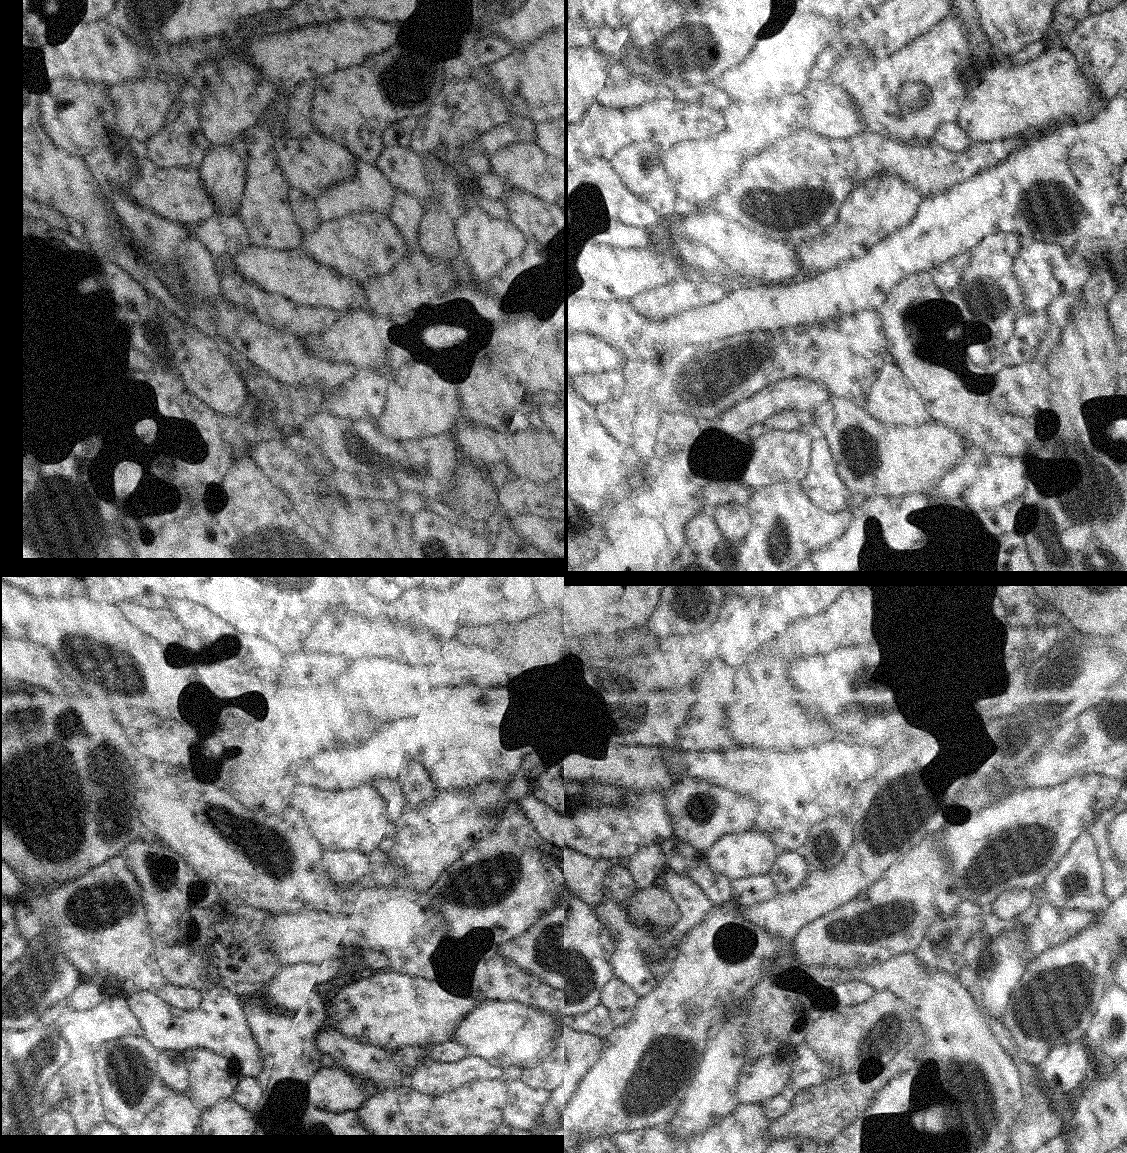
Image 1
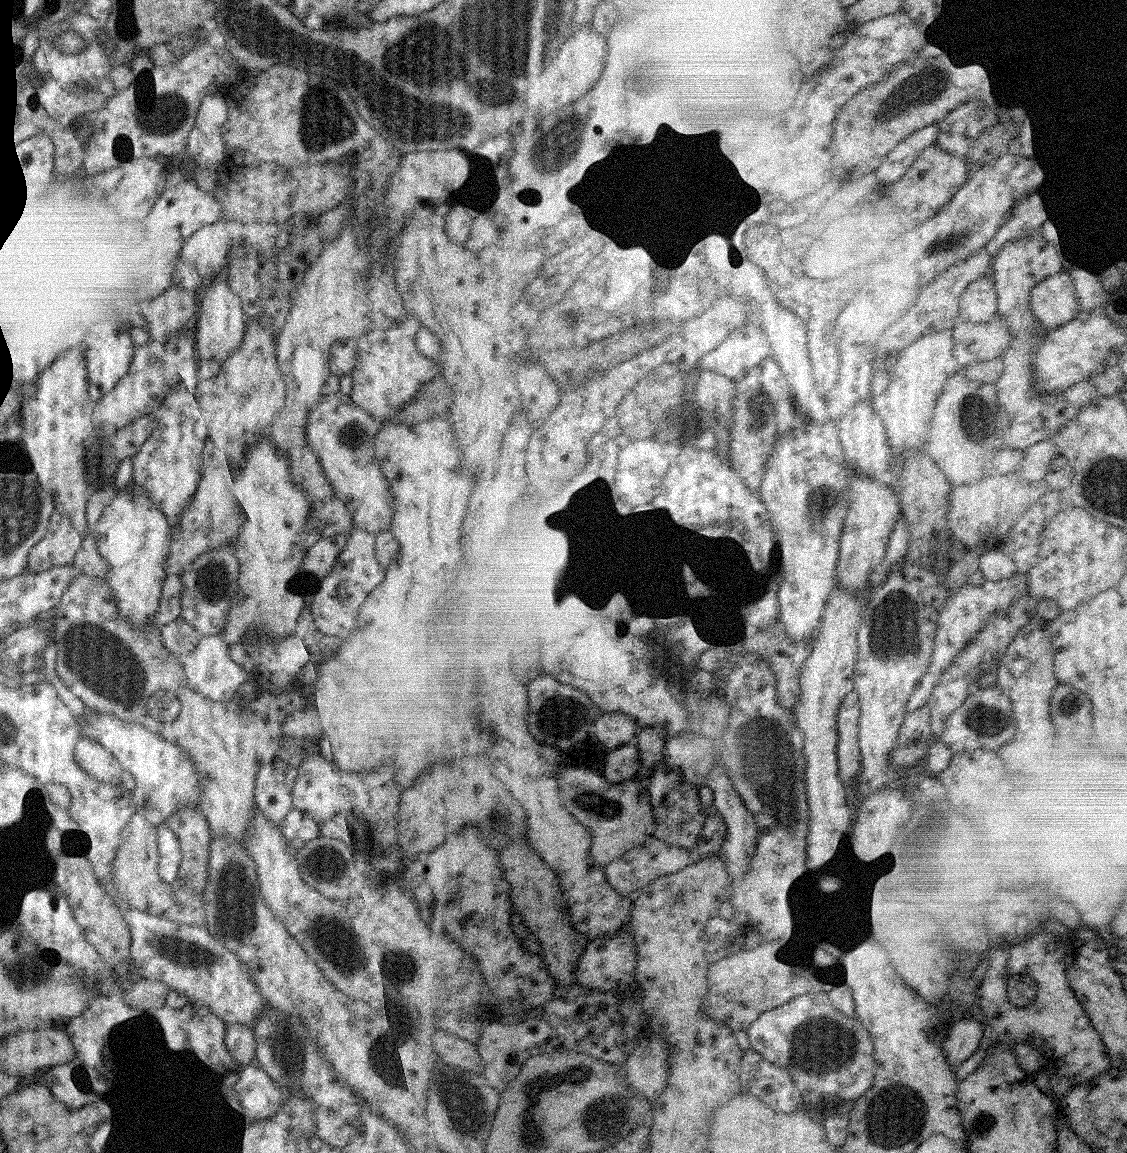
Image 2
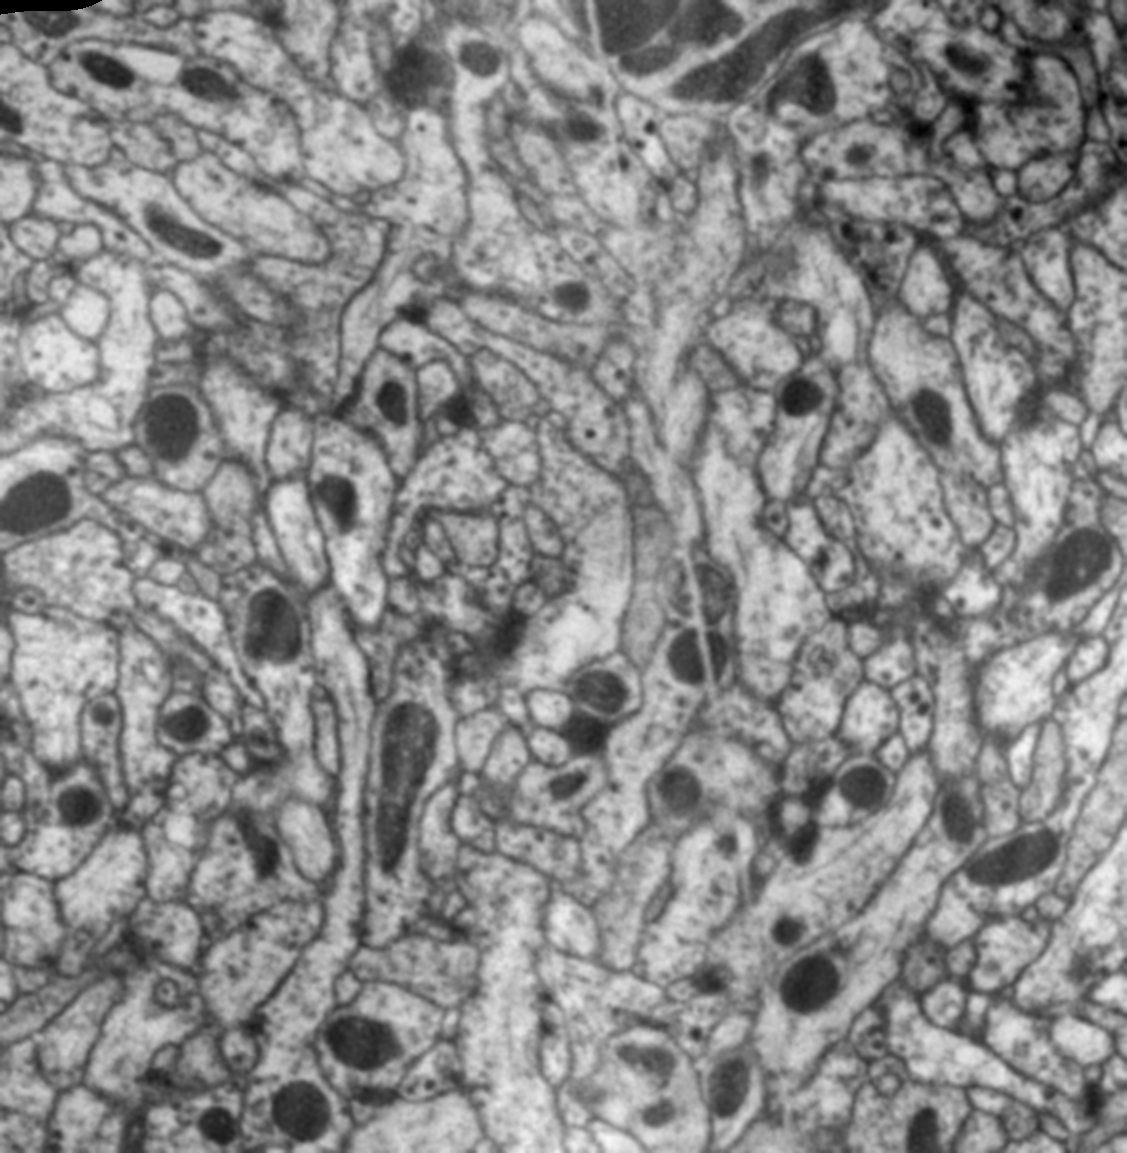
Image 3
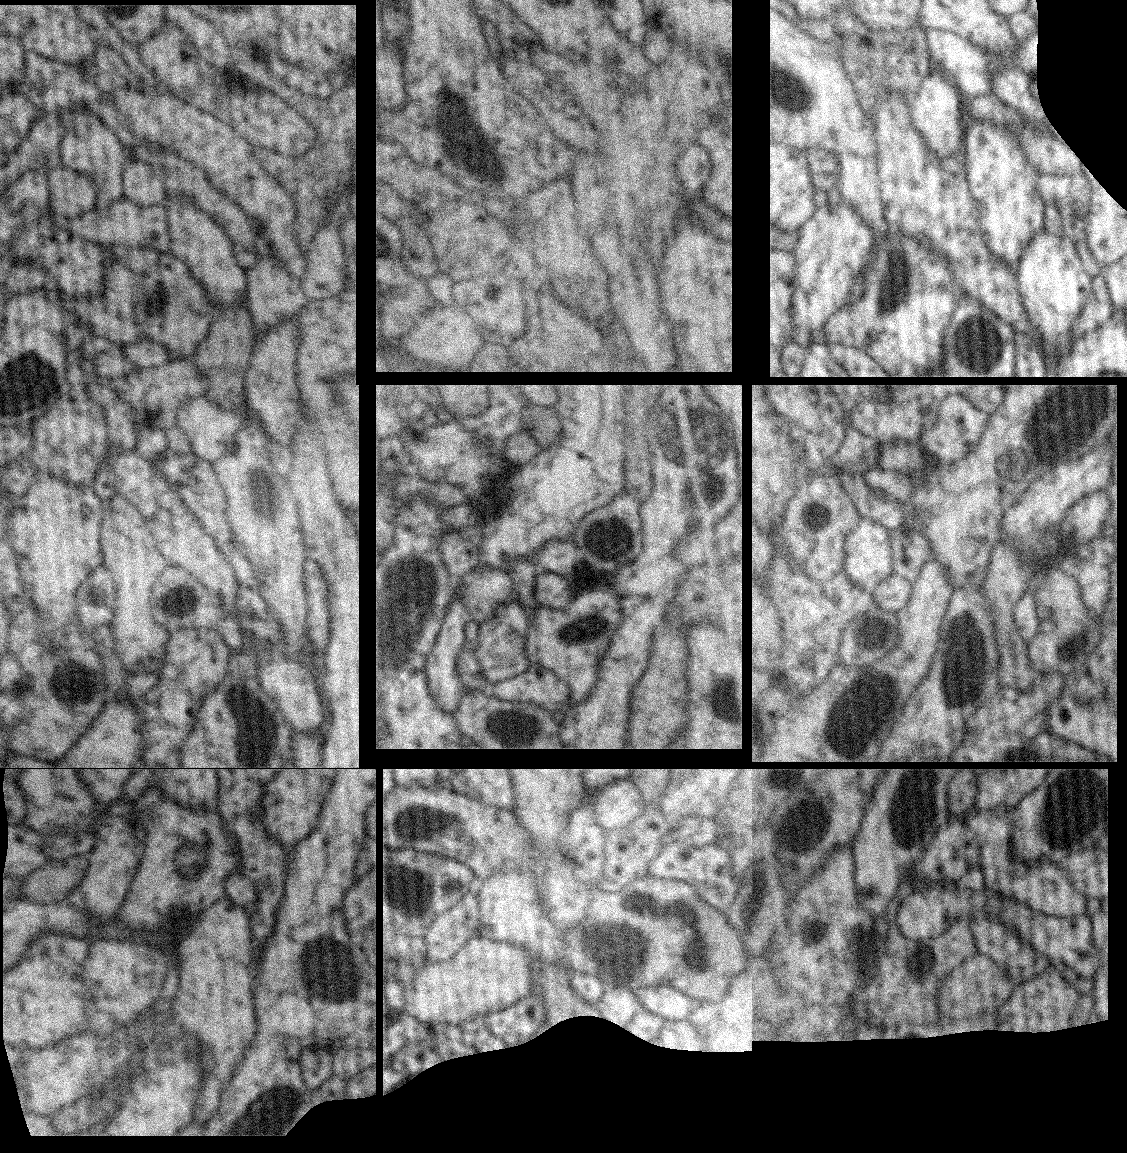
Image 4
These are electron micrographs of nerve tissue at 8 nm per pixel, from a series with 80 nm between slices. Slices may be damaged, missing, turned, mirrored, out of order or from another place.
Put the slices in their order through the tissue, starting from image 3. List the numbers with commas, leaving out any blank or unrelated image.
3, 2, 4, 1

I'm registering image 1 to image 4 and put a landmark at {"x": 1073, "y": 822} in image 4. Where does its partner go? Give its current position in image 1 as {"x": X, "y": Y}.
{"x": 1066, "y": 1003}

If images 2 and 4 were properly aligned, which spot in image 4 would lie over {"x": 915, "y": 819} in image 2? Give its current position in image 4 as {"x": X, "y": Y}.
{"x": 258, "y": 694}

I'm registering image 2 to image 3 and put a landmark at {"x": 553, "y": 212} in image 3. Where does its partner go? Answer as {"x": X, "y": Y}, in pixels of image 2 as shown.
{"x": 587, "y": 235}

